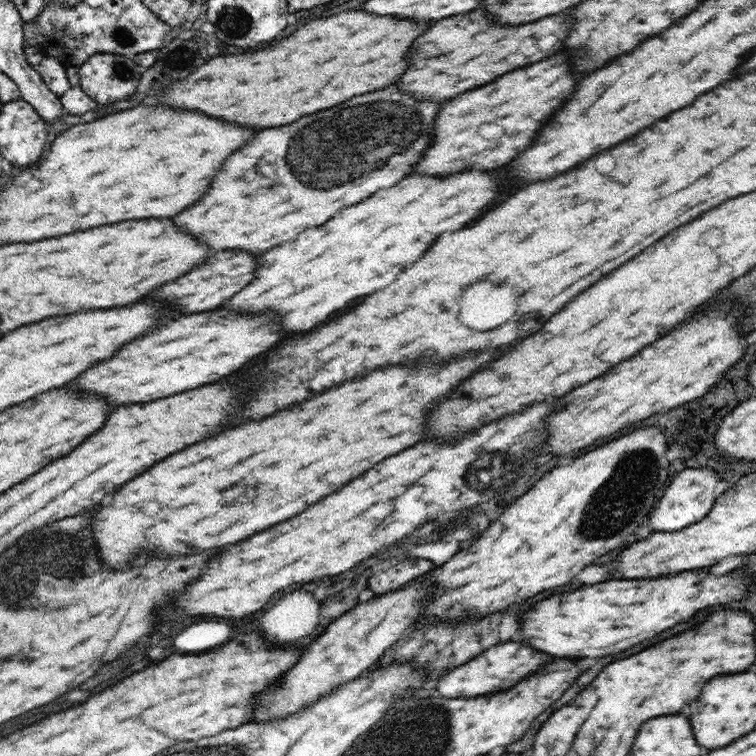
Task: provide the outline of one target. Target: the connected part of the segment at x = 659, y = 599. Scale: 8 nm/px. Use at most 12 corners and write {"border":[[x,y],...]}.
{"border":[[744,572],[608,580],[522,614],[550,656],[622,652],[740,600]]}

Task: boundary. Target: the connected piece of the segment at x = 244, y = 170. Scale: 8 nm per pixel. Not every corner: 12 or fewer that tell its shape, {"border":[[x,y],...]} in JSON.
{"border":[[392,84],[262,130],[174,224],[258,254],[408,176]]}

